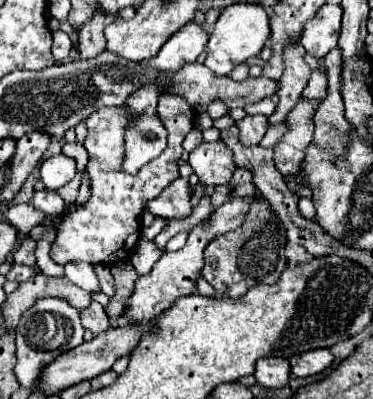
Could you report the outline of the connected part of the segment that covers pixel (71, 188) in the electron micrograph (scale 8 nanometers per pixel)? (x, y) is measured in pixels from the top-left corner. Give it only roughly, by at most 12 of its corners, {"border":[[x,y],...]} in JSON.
{"border":[[80,174],[58,190],[66,204],[74,204],[82,184]]}

